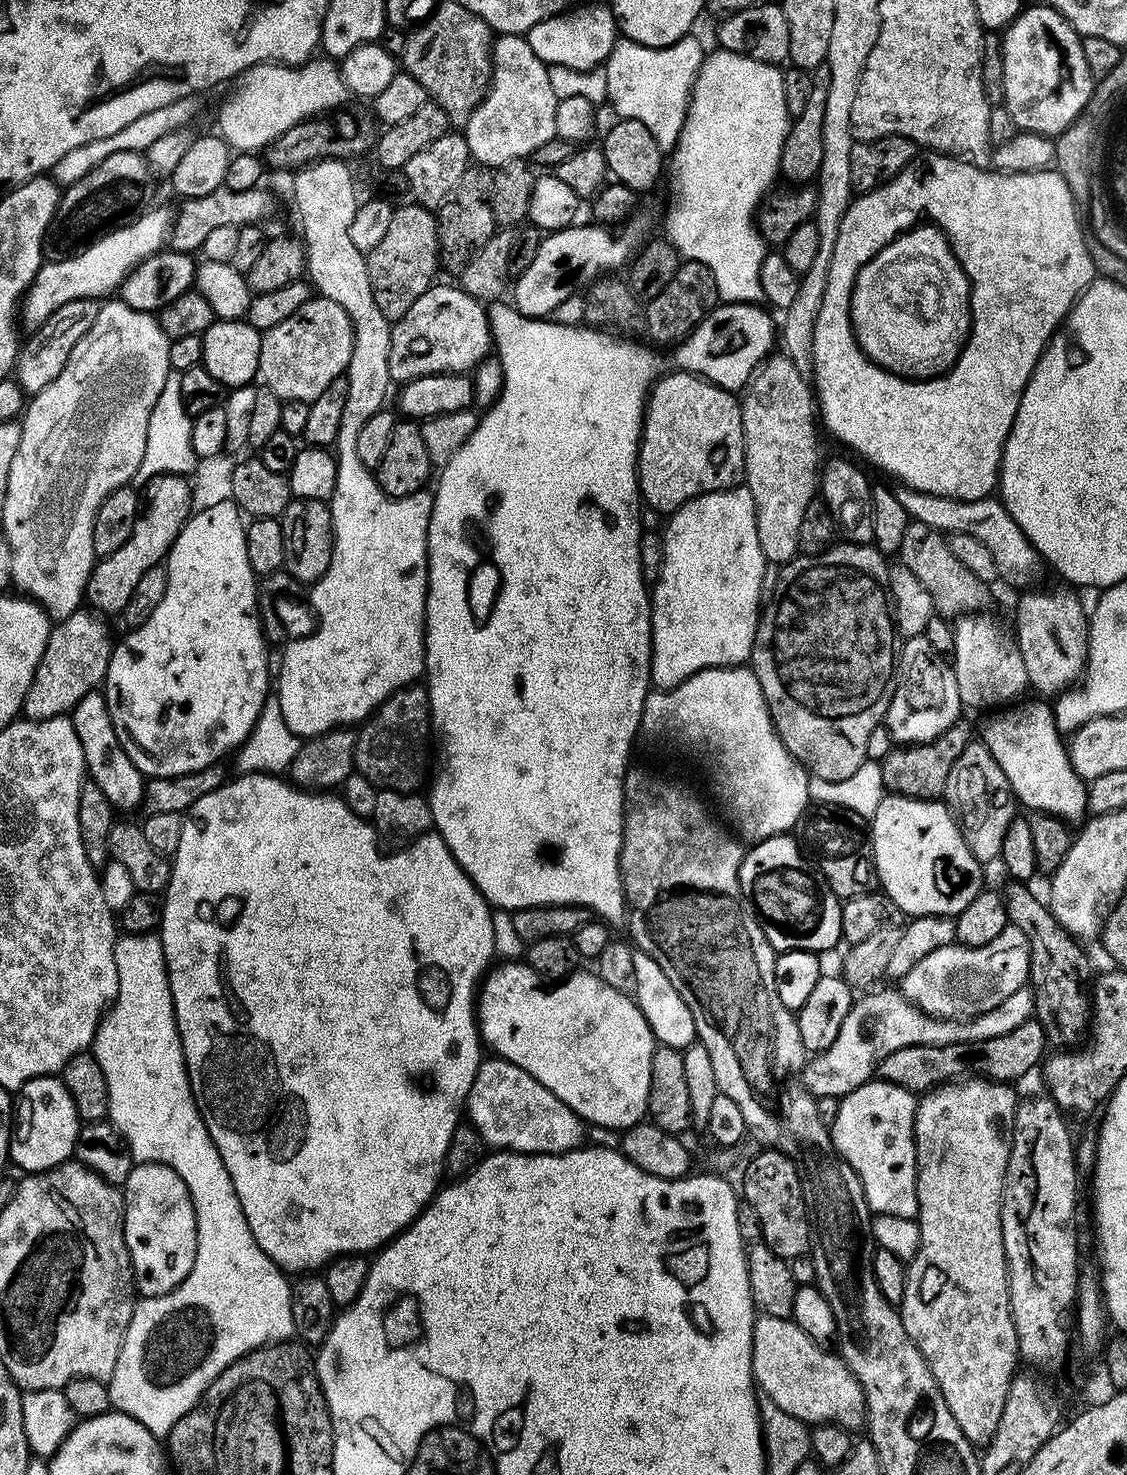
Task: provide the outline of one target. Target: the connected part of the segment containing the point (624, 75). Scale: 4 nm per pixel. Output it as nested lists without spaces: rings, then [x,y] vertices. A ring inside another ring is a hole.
[[[683,36],[666,48],[646,47],[621,37],[604,63],[606,98],[609,105],[612,104],[615,115],[621,119],[642,122],[665,152],[673,151],[676,147],[687,116],[693,83],[706,55],[706,48],[695,36]]]

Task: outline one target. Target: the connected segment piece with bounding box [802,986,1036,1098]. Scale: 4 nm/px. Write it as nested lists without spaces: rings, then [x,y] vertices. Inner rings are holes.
[[[1028,986],[1010,994],[1010,998],[1006,998],[1006,1002],[1002,1002],[994,1010],[968,1019],[931,1016],[923,1012],[917,1004],[910,1003],[899,990],[876,991],[861,995],[864,997],[861,1000],[859,997],[853,1003],[850,1014],[846,1014],[842,1030],[838,1032],[838,1038],[834,1038],[834,1042],[825,1052],[815,1053],[805,1063],[802,1083],[813,1096],[841,1097],[850,1094],[858,1086],[873,1079],[877,1075],[880,1063],[890,1054],[894,1054],[894,1050],[919,1044],[973,1044],[979,1040],[998,1038],[1022,1026],[1022,1022],[1033,1019],[1036,1011],[1036,994]]]

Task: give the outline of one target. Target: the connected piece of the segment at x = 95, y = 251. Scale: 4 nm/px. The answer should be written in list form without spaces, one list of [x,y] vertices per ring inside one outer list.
[[[149,207],[143,216],[133,224],[122,226],[106,238],[94,242],[85,252],[77,252],[75,256],[67,256],[65,260],[50,260],[41,263],[36,277],[28,285],[22,301],[22,324],[28,330],[35,330],[58,310],[58,306],[66,306],[66,302],[75,300],[100,300],[108,298],[119,289],[120,283],[139,266],[146,258],[161,251],[169,243],[170,229],[174,216],[164,208]]]

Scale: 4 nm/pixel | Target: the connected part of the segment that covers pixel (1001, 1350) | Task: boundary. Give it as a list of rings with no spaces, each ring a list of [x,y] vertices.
[[[964,1078],[959,1082],[941,1084],[919,1097],[914,1122],[914,1138],[916,1139],[916,1197],[918,1210],[915,1219],[920,1225],[920,1245],[914,1258],[907,1261],[904,1274],[904,1297],[900,1300],[898,1311],[902,1326],[906,1326],[906,1334],[918,1346],[922,1358],[928,1364],[936,1380],[936,1387],[942,1394],[946,1406],[950,1406],[950,1414],[954,1414],[954,1422],[962,1430],[962,1434],[974,1446],[987,1446],[998,1430],[998,1422],[1002,1422],[1002,1410],[1006,1406],[1006,1398],[1010,1394],[1012,1377],[1017,1375],[1016,1360],[1021,1359],[1018,1346],[1018,1334],[1014,1330],[1014,1318],[1010,1306],[1010,1290],[1008,1289],[1008,1263],[1002,1242],[1002,1206],[1004,1205],[1004,1183],[1008,1180],[1008,1163],[1012,1149],[1012,1127],[1018,1107],[1016,1092],[1011,1083],[987,1078]]]

